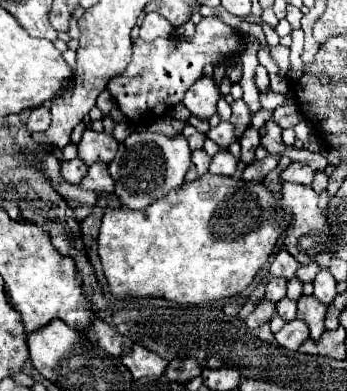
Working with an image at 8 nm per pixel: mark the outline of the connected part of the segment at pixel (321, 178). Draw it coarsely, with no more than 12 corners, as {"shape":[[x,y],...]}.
{"shape":[[316,172],[311,186],[319,195],[319,207],[325,209],[329,195],[328,176]]}

